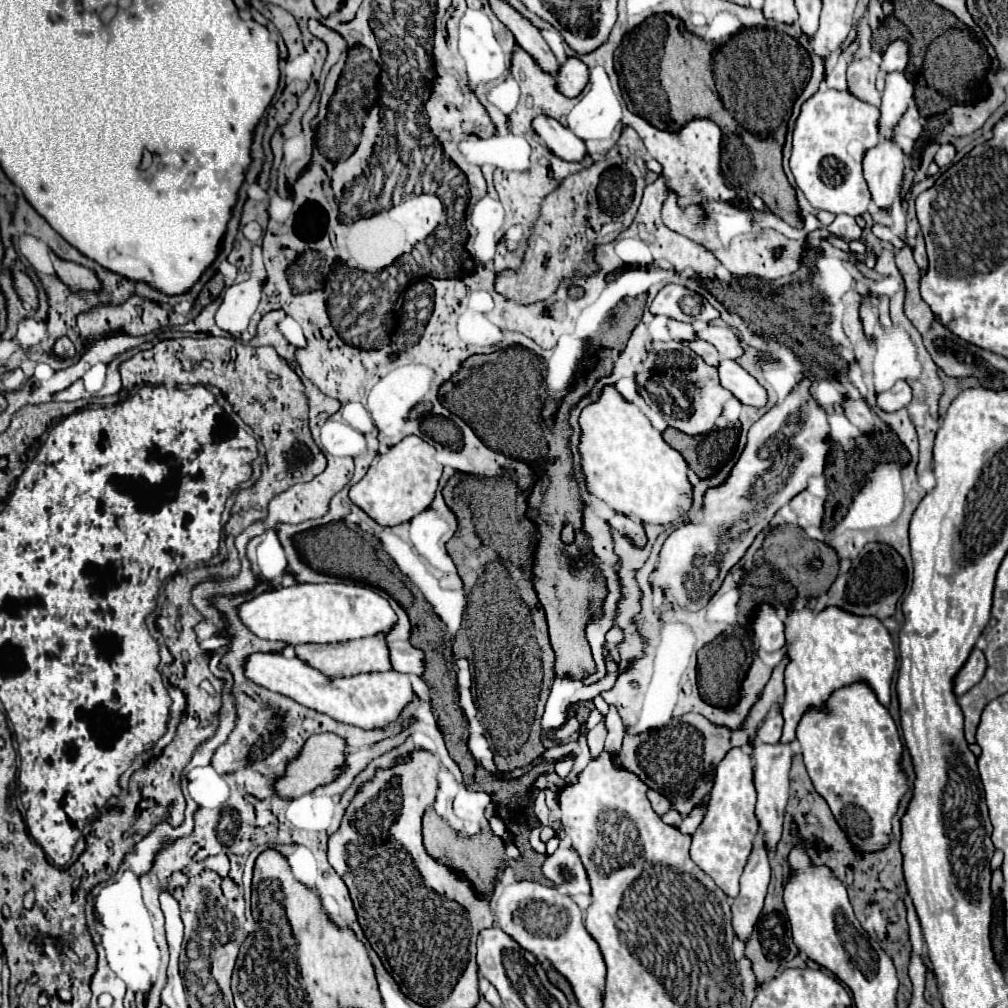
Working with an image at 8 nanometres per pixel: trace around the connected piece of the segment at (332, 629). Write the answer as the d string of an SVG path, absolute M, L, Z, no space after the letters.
M303 583L267 589L261 595L241 603L237 607L237 615L253 635L271 641L285 641L287 645L339 643L373 637L391 629L397 621L395 611L381 591L355 583Z

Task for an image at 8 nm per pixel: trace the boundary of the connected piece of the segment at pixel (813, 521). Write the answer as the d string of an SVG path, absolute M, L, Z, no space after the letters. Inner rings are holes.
M809 491L797 493L797 497L793 497L789 501L789 507L795 511L797 523L803 529L809 527L809 525L821 525L821 519L823 519L823 499L811 495Z

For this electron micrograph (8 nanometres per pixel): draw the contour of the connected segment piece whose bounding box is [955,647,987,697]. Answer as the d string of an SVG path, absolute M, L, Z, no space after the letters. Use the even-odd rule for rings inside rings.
M973 649L967 663L963 665L963 669L957 673L955 677L955 695L963 695L965 691L969 691L973 685L977 685L977 681L981 681L981 677L985 675L987 669L987 661L985 661L985 653L981 649Z

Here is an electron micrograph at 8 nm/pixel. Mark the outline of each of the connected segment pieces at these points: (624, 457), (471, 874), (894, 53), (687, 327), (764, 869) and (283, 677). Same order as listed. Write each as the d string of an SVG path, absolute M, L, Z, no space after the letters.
M605 385L595 401L581 409L579 415L579 457L581 457L581 473L585 477L587 489L601 497L611 509L623 515L633 515L645 523L671 523L681 513L685 513L691 505L691 483L687 479L687 463L671 449L661 433L651 427L649 419L635 405L625 401L625 397L615 389L615 385Z
M427 809L425 817L423 817L423 843L431 857L439 859L441 863L445 863L457 871L463 871L463 875L479 891L491 895L493 879L497 877L497 867L505 861L505 853L503 853L503 841L497 835L493 835L493 831L489 827L481 829L481 833L477 833L477 837L461 837L461 833L451 829L451 825L445 825L445 821L441 817L437 817L437 813L433 809Z
M895 41L887 47L887 51L881 57L881 71L883 73L893 73L893 71L905 71L907 67L907 43L905 41Z
M669 319L667 327L669 327L669 333L671 333L671 337L675 341L697 339L694 328L689 323L683 323L683 321L677 321L677 319Z
M761 839L755 841L753 853L745 865L745 871L741 875L741 893L735 897L731 911L733 911L733 931L739 941L747 943L755 923L761 917L763 899L767 895L769 885L769 857L761 843Z
M251 653L249 657L245 657L243 673L247 679L251 679L253 683L257 683L269 691L287 695L309 709L315 709L337 721L357 725L363 729L383 727L383 725L395 721L399 717L401 709L415 697L409 677L401 675L397 671L327 679L323 673L305 665L303 661L299 661L295 657L287 659L279 653Z

